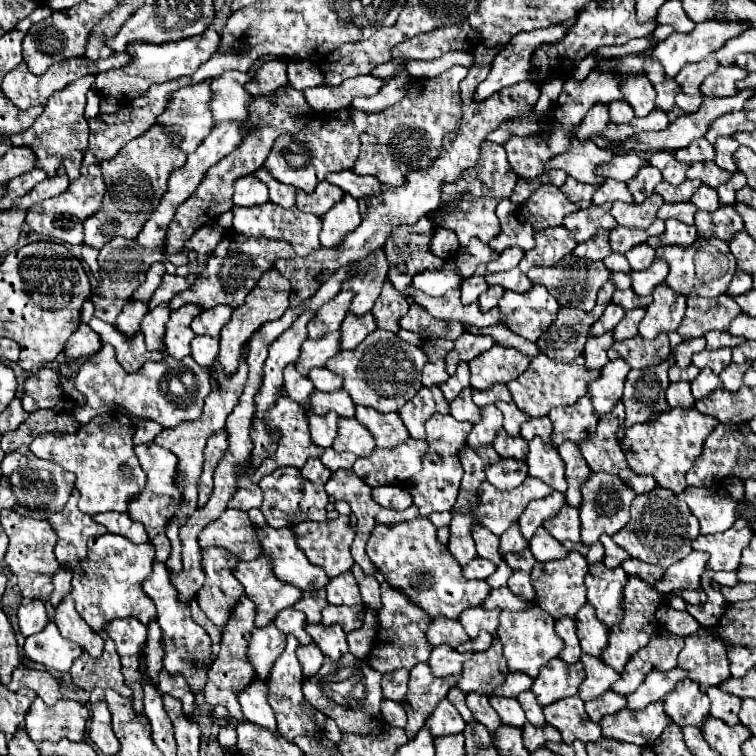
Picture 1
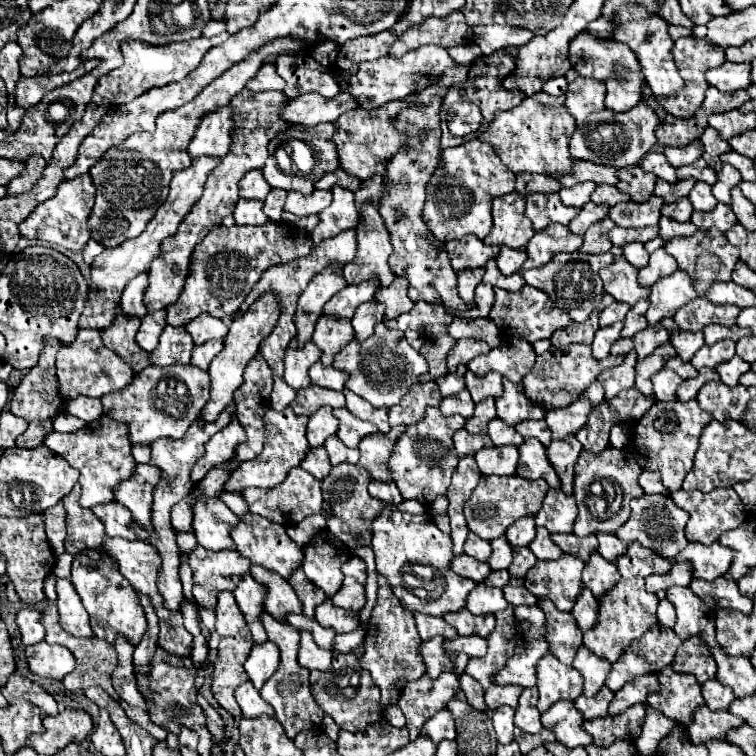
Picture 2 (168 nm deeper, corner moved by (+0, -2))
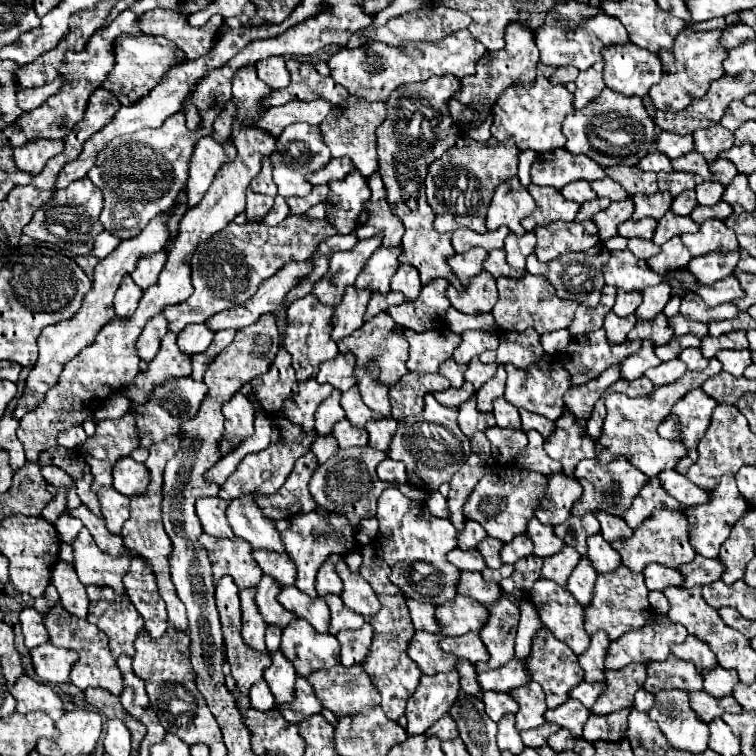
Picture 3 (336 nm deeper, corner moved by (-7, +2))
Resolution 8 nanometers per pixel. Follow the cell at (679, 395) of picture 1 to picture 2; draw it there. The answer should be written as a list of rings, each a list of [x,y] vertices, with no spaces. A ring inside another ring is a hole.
[[[662,368],[658,374],[652,376],[654,382],[654,396],[660,402],[676,402],[676,390],[682,384],[682,378],[672,372],[670,368]]]

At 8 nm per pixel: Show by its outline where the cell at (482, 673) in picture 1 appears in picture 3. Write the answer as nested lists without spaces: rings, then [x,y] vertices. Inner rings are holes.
[[[505,596],[497,600],[497,604],[489,604],[485,608],[489,612],[489,620],[485,622],[485,628],[481,628],[479,636],[489,652],[489,662],[477,664],[477,672],[501,668],[509,660],[513,660],[513,646],[519,624],[519,608]]]

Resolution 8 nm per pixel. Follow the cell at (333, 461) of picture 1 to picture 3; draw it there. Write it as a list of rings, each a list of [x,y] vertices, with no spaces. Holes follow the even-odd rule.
[[[347,418],[339,420],[337,426],[333,426],[333,436],[337,438],[341,448],[349,448],[349,446],[367,446],[367,436],[363,428],[353,426]]]

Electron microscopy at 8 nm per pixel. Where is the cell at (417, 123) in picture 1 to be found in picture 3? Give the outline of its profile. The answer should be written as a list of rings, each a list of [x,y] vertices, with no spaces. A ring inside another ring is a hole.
[[[349,96],[343,104],[333,106],[333,112],[329,112],[329,116],[319,124],[321,140],[327,144],[333,158],[341,158],[341,156],[351,158],[355,168],[367,178],[379,168],[377,152],[375,152],[377,148],[375,130],[385,118],[387,118],[385,102],[369,104],[367,100],[357,100],[357,96]]]

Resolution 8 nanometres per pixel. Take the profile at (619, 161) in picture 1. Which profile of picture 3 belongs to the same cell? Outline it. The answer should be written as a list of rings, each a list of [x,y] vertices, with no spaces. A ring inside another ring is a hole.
[[[557,148],[553,152],[537,154],[531,166],[531,182],[537,186],[553,186],[561,190],[565,184],[575,180],[601,180],[605,178],[603,166],[599,166],[589,156],[575,156]]]

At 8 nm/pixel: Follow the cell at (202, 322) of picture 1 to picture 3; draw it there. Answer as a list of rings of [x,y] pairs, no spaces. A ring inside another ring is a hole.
[[[189,324],[189,328],[183,328],[183,332],[177,338],[181,352],[193,356],[209,348],[213,340],[213,332],[205,324]]]

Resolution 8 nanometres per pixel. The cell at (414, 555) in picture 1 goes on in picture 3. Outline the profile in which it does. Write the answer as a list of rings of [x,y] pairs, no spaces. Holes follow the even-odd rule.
[[[387,488],[377,504],[377,520],[379,520],[379,534],[377,540],[383,550],[385,562],[391,566],[391,582],[401,588],[401,592],[417,602],[429,602],[433,606],[445,604],[453,600],[457,594],[457,580],[459,580],[459,570],[453,568],[453,564],[447,562],[445,554],[453,548],[457,548],[457,530],[447,518],[437,518],[429,512],[425,502],[415,502],[403,496],[397,488]]]

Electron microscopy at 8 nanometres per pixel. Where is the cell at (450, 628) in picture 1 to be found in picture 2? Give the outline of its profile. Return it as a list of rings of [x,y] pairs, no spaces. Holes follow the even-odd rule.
[[[414,614],[414,616],[416,616],[416,624],[418,624],[418,634],[422,640],[430,640],[436,634],[440,634],[448,640],[458,636],[458,632],[454,632],[454,628],[450,628],[450,624],[446,624],[444,618],[436,618],[436,616],[428,616],[428,614]]]

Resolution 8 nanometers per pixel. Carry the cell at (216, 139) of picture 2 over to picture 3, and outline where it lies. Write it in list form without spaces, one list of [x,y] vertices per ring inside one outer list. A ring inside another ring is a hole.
[[[203,136],[195,144],[195,152],[189,164],[189,182],[187,182],[189,208],[201,202],[211,182],[215,180],[217,172],[221,170],[221,166],[227,162],[233,162],[235,156],[237,156],[237,150],[233,144],[219,144],[213,140],[213,136]]]

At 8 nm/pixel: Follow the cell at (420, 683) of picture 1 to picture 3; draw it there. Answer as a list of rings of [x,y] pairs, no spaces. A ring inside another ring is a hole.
[[[441,672],[433,676],[421,676],[415,694],[407,702],[405,718],[409,734],[425,734],[425,730],[435,724],[443,714],[449,712],[457,700],[459,684],[457,672]]]

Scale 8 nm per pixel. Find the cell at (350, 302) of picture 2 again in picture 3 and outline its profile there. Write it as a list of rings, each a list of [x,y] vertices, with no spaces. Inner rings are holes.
[[[379,246],[377,252],[373,252],[373,256],[369,258],[369,264],[365,264],[361,274],[357,276],[355,288],[369,288],[373,292],[389,292],[391,276],[399,268],[399,260],[397,260],[399,254],[401,254],[401,246],[399,248]]]

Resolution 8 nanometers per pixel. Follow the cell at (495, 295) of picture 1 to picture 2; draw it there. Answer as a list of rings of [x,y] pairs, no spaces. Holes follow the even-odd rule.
[[[478,284],[476,288],[476,298],[474,298],[476,306],[468,312],[460,312],[460,318],[468,318],[468,320],[476,320],[476,318],[488,318],[488,312],[494,304],[494,288],[490,284]]]

